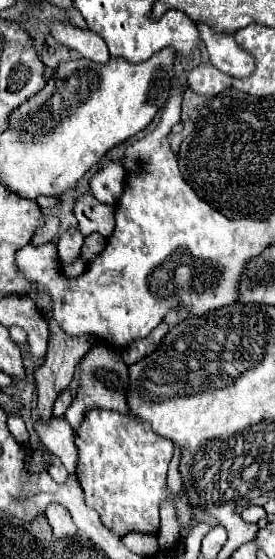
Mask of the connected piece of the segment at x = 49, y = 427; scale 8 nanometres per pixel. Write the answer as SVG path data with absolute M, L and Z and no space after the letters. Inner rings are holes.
M52 418L48 422L36 420L34 422L36 434L46 450L50 450L54 456L60 458L60 462L66 466L70 474L76 474L76 462L78 462L78 448L74 444L74 430L66 426L64 418Z

